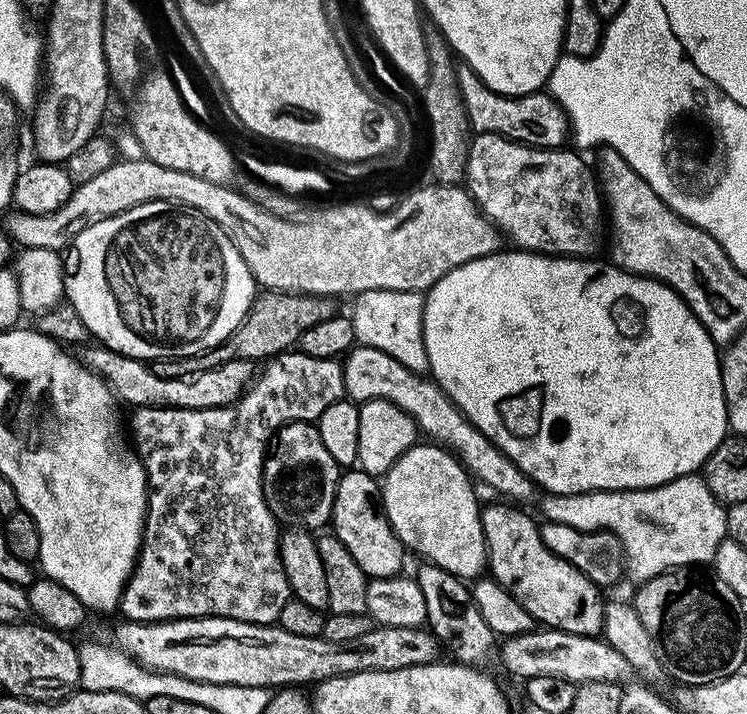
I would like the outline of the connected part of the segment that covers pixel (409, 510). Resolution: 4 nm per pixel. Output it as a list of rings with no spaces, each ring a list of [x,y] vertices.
[[[435,442],[413,444],[382,477],[382,511],[394,534],[398,534],[398,538],[404,543],[405,549],[409,553],[417,552],[418,555],[424,556],[420,558],[427,563],[436,564],[465,582],[475,581],[485,571],[488,562],[488,551],[480,521],[482,504],[476,501],[476,492],[472,487],[474,481],[463,464],[447,448]]]

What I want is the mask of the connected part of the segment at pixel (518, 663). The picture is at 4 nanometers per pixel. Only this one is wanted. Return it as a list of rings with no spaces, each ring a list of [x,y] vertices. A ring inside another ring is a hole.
[[[543,626],[531,632],[507,637],[499,645],[498,660],[499,656],[505,670],[512,676],[520,676],[521,681],[535,676],[549,676],[569,680],[577,686],[586,682],[623,685],[629,679],[627,676],[632,676],[634,672],[630,662],[626,662],[626,658],[622,658],[622,654],[618,654],[618,650],[614,650],[614,646],[610,646],[607,640],[595,636],[570,634],[557,628]]]

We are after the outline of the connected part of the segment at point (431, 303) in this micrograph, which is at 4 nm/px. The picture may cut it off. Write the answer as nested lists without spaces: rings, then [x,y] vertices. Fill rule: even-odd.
[[[507,250],[492,252],[489,256],[479,256],[477,260],[471,260],[462,266],[452,268],[450,274],[442,277],[433,288],[428,289],[424,296],[424,345],[428,355],[428,372],[440,389],[460,407],[464,417],[478,430],[482,430],[482,434],[486,434],[488,441],[494,446],[498,446],[498,450],[502,450],[502,454],[506,454],[506,458],[510,458],[510,462],[514,462],[514,466],[518,470],[522,470],[522,474],[529,476],[533,484],[539,486],[548,494],[578,495],[582,492],[612,492],[624,489],[654,488],[660,484],[670,483],[671,480],[678,479],[680,476],[690,475],[697,470],[703,469],[707,465],[710,454],[714,454],[717,446],[729,435],[729,430],[728,419],[726,418],[726,398],[722,390],[722,374],[720,373],[722,356],[718,351],[718,345],[712,341],[700,319],[688,309],[688,303],[672,288],[668,288],[666,285],[645,276],[636,276],[632,272],[623,272],[622,269],[617,268],[611,262],[599,264],[599,259],[596,258],[546,256],[543,252],[525,252],[523,250],[508,251],[512,252],[507,252]]]

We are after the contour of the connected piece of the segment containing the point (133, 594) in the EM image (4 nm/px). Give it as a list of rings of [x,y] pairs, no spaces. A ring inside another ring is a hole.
[[[287,350],[273,356],[259,369],[258,375],[248,385],[243,396],[230,404],[226,408],[203,408],[202,410],[186,410],[185,408],[138,408],[131,414],[132,416],[132,436],[130,432],[130,440],[134,445],[134,451],[140,457],[140,461],[144,463],[144,473],[148,476],[148,511],[144,517],[144,534],[140,542],[140,554],[136,557],[136,568],[132,572],[132,577],[128,580],[128,585],[124,588],[123,594],[120,596],[119,615],[125,621],[135,622],[137,624],[157,624],[159,620],[189,620],[190,618],[198,618],[199,616],[221,616],[222,618],[234,618],[238,622],[250,622],[251,624],[276,624],[282,614],[282,606],[286,606],[286,602],[290,599],[288,591],[288,579],[282,570],[282,562],[280,561],[280,532],[278,531],[278,521],[272,512],[266,506],[266,498],[264,497],[264,459],[268,457],[270,445],[273,443],[274,437],[285,424],[293,424],[296,420],[305,422],[315,422],[322,414],[322,410],[326,410],[326,406],[334,406],[334,402],[345,399],[344,390],[344,366],[339,359],[327,360],[326,358],[310,358],[310,354],[299,350]]]

